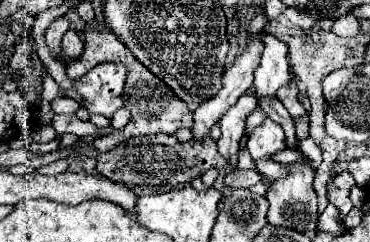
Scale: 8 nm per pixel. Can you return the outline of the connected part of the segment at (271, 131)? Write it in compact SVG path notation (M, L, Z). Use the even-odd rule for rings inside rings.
M265 118L263 124L257 126L249 134L247 148L253 156L253 160L259 160L259 158L269 160L271 154L285 150L285 134L277 122L273 122L271 118Z

